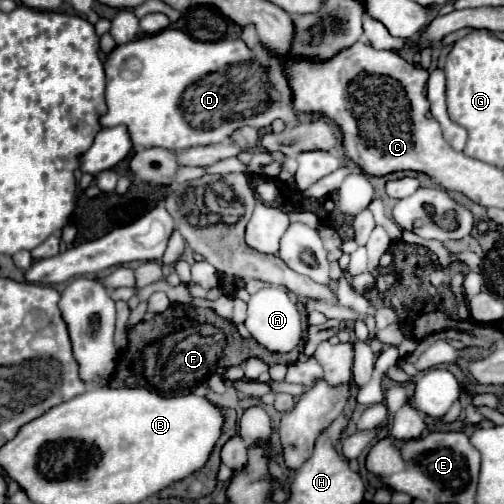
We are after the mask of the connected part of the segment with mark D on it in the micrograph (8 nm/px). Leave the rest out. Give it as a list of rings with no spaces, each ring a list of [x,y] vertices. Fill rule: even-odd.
[[[164,29],[112,49],[104,69],[108,111],[100,115],[100,125],[126,125],[134,149],[156,145],[182,151],[230,139],[228,133],[246,121],[256,129],[268,129],[278,117],[286,125],[296,121],[282,61],[268,55],[262,45],[250,51],[242,39],[202,43],[178,29]],[[224,63],[234,65],[224,67]]]

